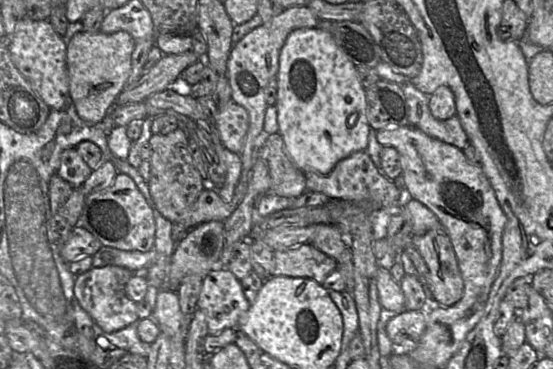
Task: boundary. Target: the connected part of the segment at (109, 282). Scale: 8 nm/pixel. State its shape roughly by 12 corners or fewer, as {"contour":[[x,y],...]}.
{"contour":[[110,265],[75,277],[80,306],[107,333],[139,320],[125,291],[133,273]]}

